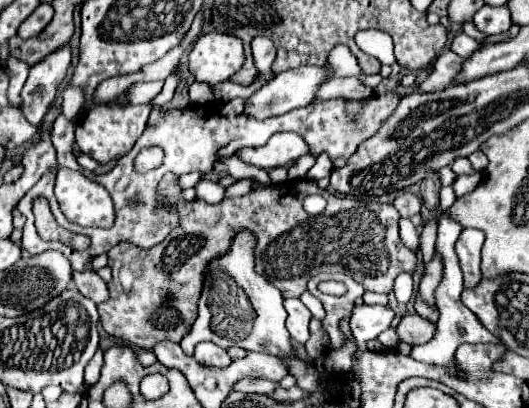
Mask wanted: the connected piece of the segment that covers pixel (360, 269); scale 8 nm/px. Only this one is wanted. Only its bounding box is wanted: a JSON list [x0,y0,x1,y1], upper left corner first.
[97,173,415,350]

